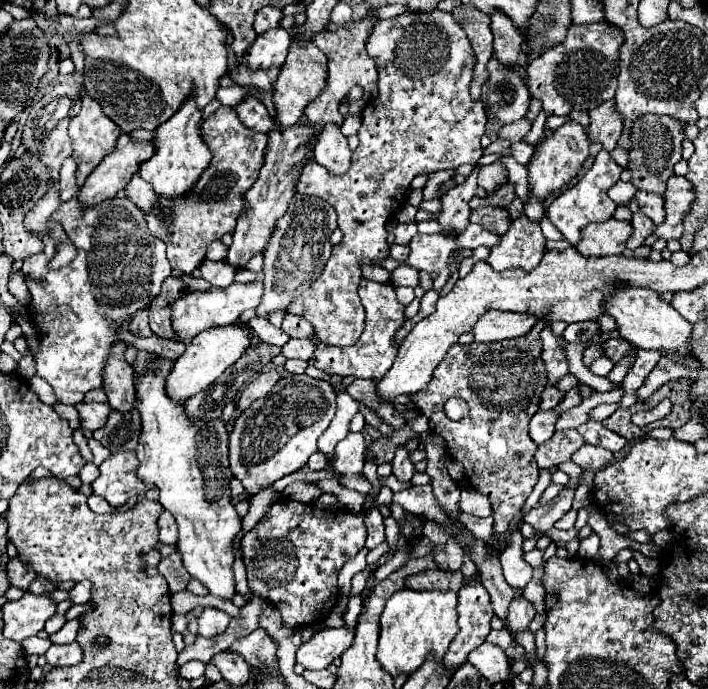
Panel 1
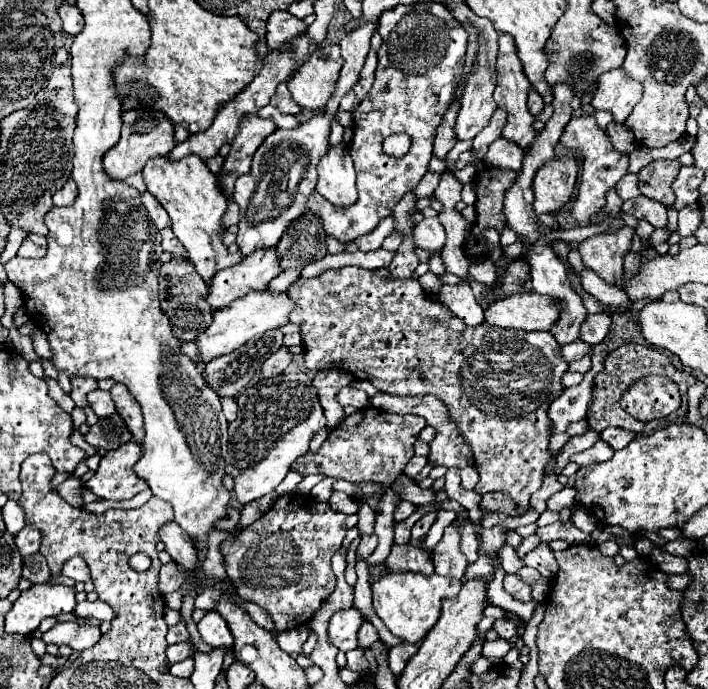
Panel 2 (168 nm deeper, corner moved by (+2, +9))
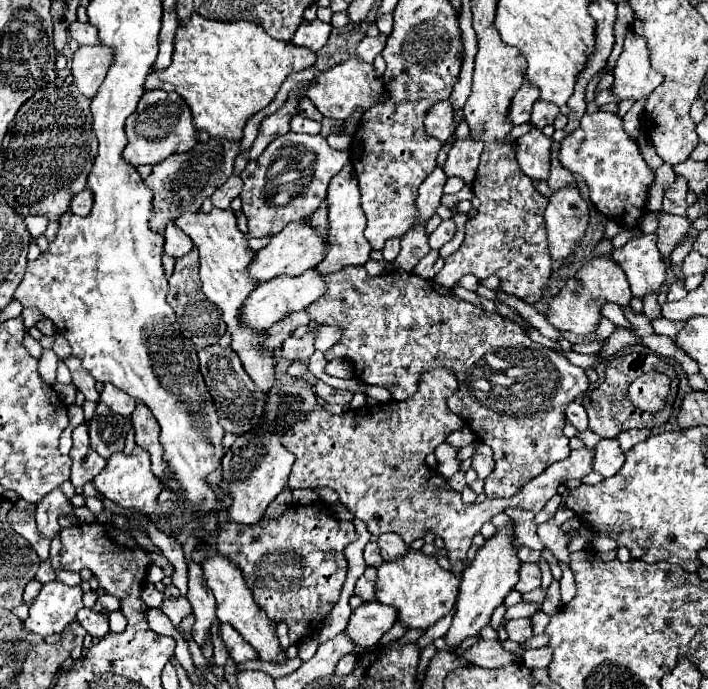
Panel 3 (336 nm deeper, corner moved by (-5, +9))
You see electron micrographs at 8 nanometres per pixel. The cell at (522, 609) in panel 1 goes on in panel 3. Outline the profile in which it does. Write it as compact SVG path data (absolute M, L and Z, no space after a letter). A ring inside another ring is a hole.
M523 563L519 569L519 583L515 585L515 589L519 589L519 593L529 593L539 587L541 587L539 567L535 563Z

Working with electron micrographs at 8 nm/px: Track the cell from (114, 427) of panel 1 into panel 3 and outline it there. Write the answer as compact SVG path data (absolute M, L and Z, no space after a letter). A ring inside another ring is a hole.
M99 403L95 415L89 421L91 449L95 449L101 457L109 457L115 451L123 451L123 441L129 429L131 423L125 417L111 413L107 405Z

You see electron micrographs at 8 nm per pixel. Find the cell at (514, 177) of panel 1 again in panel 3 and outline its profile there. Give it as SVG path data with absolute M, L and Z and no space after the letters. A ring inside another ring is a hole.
M606 303L601 309L601 314L612 321L616 326L630 329L631 325L624 316L620 307L614 303Z

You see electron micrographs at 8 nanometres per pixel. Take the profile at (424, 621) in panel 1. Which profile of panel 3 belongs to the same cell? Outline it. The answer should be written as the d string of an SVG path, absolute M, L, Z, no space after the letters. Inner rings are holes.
M411 549L397 561L385 561L379 567L375 593L377 601L383 601L385 605L391 605L399 611L399 621L403 625L409 629L427 629L453 609L459 595L459 579L445 571L435 557Z

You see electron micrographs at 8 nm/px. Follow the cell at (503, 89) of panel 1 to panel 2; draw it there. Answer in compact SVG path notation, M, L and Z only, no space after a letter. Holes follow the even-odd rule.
M530 89L528 91L528 111L532 113L532 115L536 115L536 113L540 113L542 111L542 107L544 107L544 101L542 101L542 97L534 91L534 89Z

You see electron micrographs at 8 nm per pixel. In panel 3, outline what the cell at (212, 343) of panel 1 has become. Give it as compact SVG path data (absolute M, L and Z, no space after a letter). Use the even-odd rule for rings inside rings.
M309 269L297 277L279 275L271 281L259 283L255 293L251 293L251 297L247 297L247 301L243 305L241 321L243 321L243 325L253 327L253 329L269 329L281 317L287 317L295 311L303 311L307 305L317 301L321 295L325 295L325 291L327 291L327 285L323 281L323 275L315 269Z

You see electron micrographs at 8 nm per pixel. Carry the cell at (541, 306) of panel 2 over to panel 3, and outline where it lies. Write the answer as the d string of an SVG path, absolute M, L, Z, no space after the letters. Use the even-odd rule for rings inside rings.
M597 257L591 263L587 263L573 279L567 281L563 291L551 301L547 319L559 331L569 331L575 335L591 335L595 333L601 321L601 307L605 303L617 303L619 307L627 307L631 303L631 291L623 269L615 265L609 257L607 259Z

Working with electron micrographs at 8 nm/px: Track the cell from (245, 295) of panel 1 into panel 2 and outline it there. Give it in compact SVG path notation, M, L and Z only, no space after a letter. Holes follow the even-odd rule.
M260 249L252 255L246 255L236 267L218 271L208 283L206 303L212 309L222 309L250 291L264 291L280 273L282 269L278 267L276 251Z

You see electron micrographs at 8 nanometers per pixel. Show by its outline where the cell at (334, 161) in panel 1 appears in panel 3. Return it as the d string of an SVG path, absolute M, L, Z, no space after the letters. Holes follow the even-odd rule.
M351 165L343 167L339 171L339 175L335 175L331 179L329 185L329 193L327 193L327 201L329 201L329 225L331 225L331 233L329 233L329 253L327 257L315 267L319 269L323 275L325 273L337 273L343 267L357 267L357 265L365 265L369 261L369 253L371 253L371 245L367 243L367 239L363 237L363 229L365 229L365 213L359 205L359 187L355 181L355 171L351 169Z

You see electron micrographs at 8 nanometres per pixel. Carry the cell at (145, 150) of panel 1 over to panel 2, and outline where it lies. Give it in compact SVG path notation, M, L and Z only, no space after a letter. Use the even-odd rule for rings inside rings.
M152 109L128 111L122 115L122 137L120 141L104 155L102 165L104 173L116 181L126 179L142 171L144 163L154 155L168 155L174 149L174 127L162 113L152 113Z

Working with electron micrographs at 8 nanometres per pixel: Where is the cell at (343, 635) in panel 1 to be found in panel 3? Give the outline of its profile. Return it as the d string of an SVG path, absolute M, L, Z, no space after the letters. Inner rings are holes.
M379 601L363 603L351 613L347 633L353 639L353 643L361 647L375 647L379 639L395 625L399 619L397 611L389 605L383 605Z

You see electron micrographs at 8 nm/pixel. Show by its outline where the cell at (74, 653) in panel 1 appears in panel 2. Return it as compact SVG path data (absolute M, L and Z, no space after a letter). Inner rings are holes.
M56 623L50 631L42 635L44 643L54 645L68 645L72 651L80 653L84 649L90 649L100 639L100 629L90 625L78 625L78 623Z

